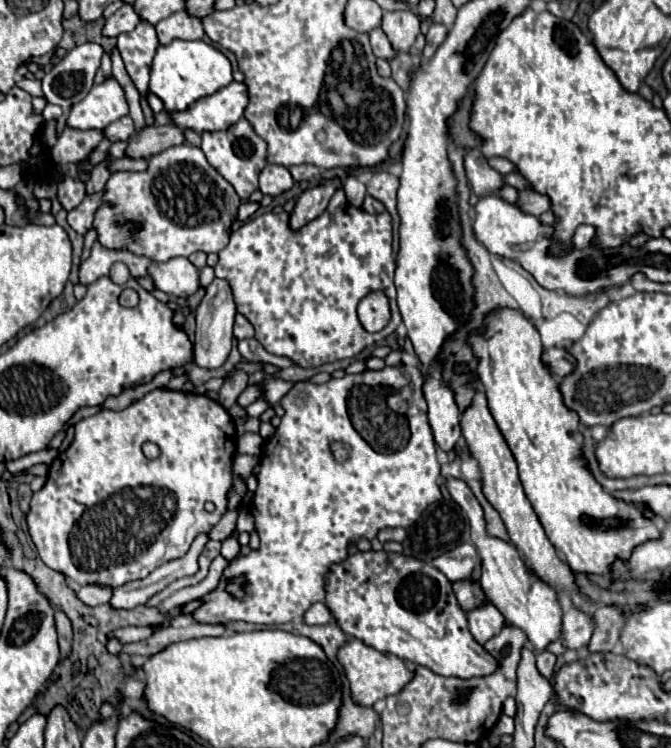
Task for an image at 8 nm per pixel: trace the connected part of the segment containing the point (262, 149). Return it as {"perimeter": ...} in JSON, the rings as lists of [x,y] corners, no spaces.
{"perimeter":[[[245,118],[227,130],[203,132],[201,150],[207,156],[207,162],[235,188],[241,200],[249,200],[249,196],[259,188],[259,174],[267,166],[267,144]]]}

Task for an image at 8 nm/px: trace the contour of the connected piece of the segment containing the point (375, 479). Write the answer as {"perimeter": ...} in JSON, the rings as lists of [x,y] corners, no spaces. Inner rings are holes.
{"perimeter":[[[401,364],[401,366],[385,366],[383,370],[365,370],[361,374],[345,374],[343,378],[335,380],[331,378],[329,382],[325,384],[313,384],[309,380],[301,380],[301,382],[295,382],[293,388],[281,398],[281,406],[285,410],[285,416],[281,418],[281,424],[277,426],[277,434],[273,434],[267,442],[265,442],[265,448],[263,448],[263,456],[261,456],[261,470],[257,474],[257,490],[255,490],[255,498],[253,498],[253,504],[255,508],[251,510],[253,516],[255,516],[255,528],[259,532],[259,538],[261,538],[261,546],[259,550],[251,550],[249,554],[245,556],[237,556],[233,558],[227,568],[223,570],[221,574],[221,582],[219,586],[201,596],[199,598],[199,608],[195,608],[189,618],[193,618],[195,622],[199,624],[227,624],[227,622],[237,622],[237,620],[243,620],[243,622],[253,622],[253,624],[267,624],[267,626],[279,626],[279,624],[285,624],[285,622],[291,622],[293,618],[303,618],[303,614],[307,612],[307,608],[315,602],[323,602],[325,600],[325,576],[329,574],[331,566],[333,564],[339,564],[343,560],[347,560],[347,552],[349,552],[349,544],[357,544],[361,538],[365,540],[373,540],[377,536],[377,532],[381,528],[409,528],[421,514],[423,510],[441,500],[441,490],[439,490],[439,462],[437,462],[437,456],[435,456],[435,442],[433,442],[433,434],[431,434],[431,426],[427,422],[427,400],[425,400],[425,394],[423,394],[423,384],[425,384],[425,374],[421,370],[421,366],[407,366],[407,364]],[[333,440],[341,440],[345,444],[349,444],[351,448],[351,456],[345,460],[345,462],[335,462],[333,456],[331,456],[331,442]],[[243,576],[245,578],[245,584],[243,584],[243,596],[237,598],[233,596],[231,592],[227,592],[227,580],[235,580]]]}

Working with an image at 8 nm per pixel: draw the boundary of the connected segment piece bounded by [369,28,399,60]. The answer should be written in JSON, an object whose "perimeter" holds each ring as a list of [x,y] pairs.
{"perimeter":[[[377,28],[375,32],[371,32],[371,34],[369,34],[369,38],[371,38],[371,46],[373,46],[373,52],[375,52],[375,56],[377,56],[377,58],[393,60],[393,58],[399,54],[399,52],[391,46],[389,38],[385,36],[385,32],[383,32],[381,28]]]}

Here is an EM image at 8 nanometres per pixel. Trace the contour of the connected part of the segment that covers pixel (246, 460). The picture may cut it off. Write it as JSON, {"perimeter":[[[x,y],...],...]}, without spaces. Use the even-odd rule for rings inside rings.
{"perimeter":[[[239,454],[233,462],[233,470],[237,476],[241,476],[243,480],[251,476],[251,470],[259,464],[259,458],[257,456],[249,456],[249,454]]]}

